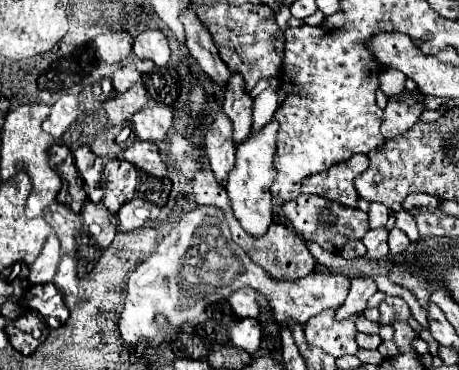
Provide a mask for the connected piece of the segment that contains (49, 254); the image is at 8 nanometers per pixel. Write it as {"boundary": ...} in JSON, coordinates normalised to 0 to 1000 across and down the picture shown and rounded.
{"boundary":[[[109,635],[83,689],[83,700],[70,711],[65,722],[65,743],[61,759],[70,770],[92,770],[92,765],[109,765],[122,743],[122,722],[131,711],[135,695],[135,673],[131,673],[131,651],[122,646],[122,635]]]}

